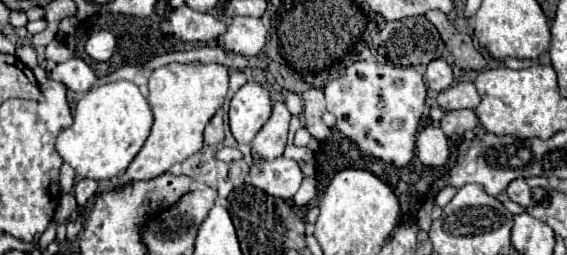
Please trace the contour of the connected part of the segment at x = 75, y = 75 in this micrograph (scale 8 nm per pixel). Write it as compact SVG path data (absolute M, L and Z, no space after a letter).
M79 57L69 59L65 63L59 63L49 75L51 75L51 79L63 83L67 89L77 91L77 93L87 93L97 81L91 67Z

